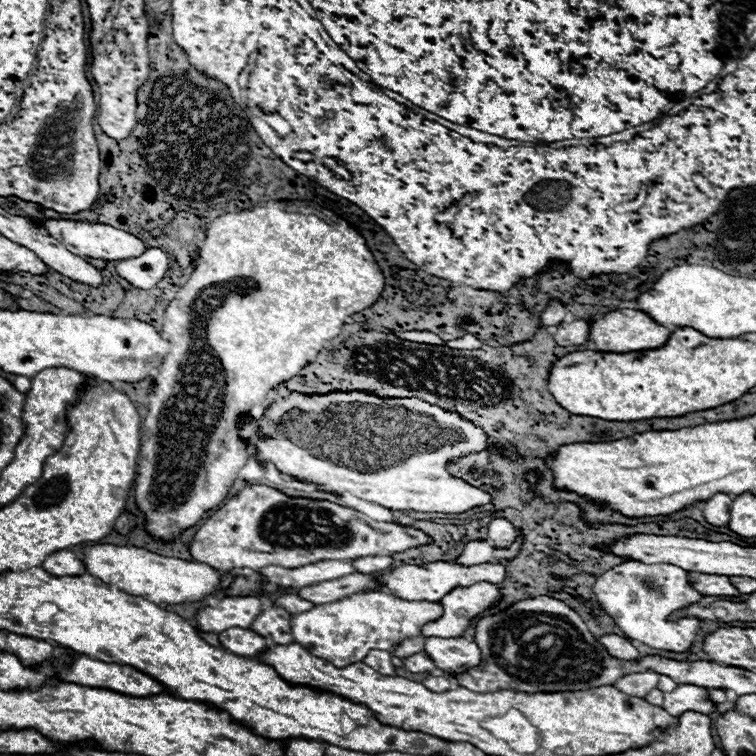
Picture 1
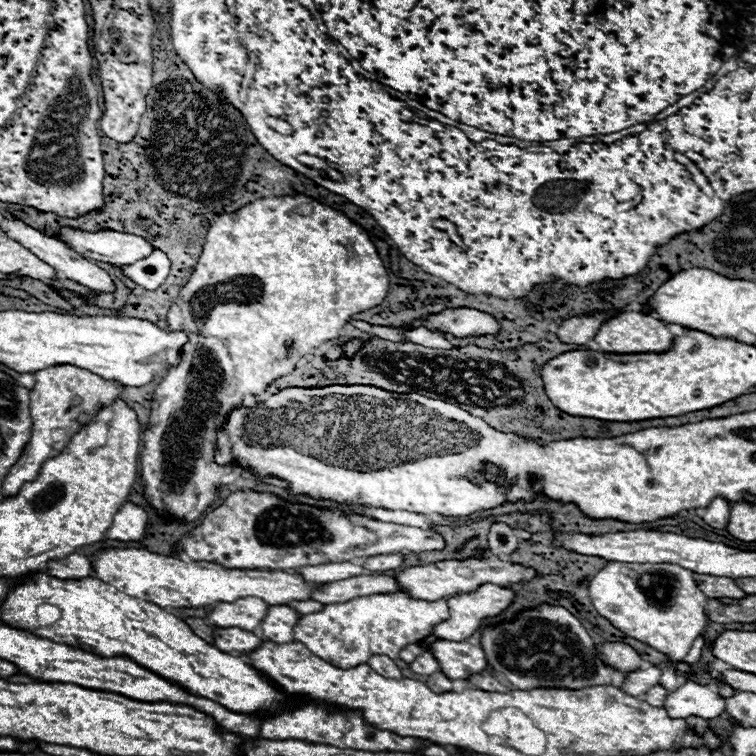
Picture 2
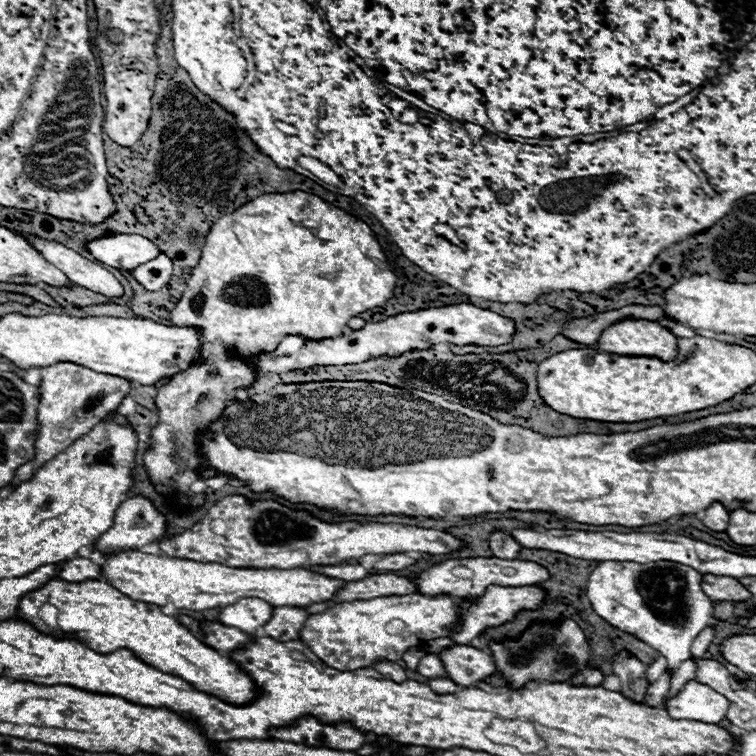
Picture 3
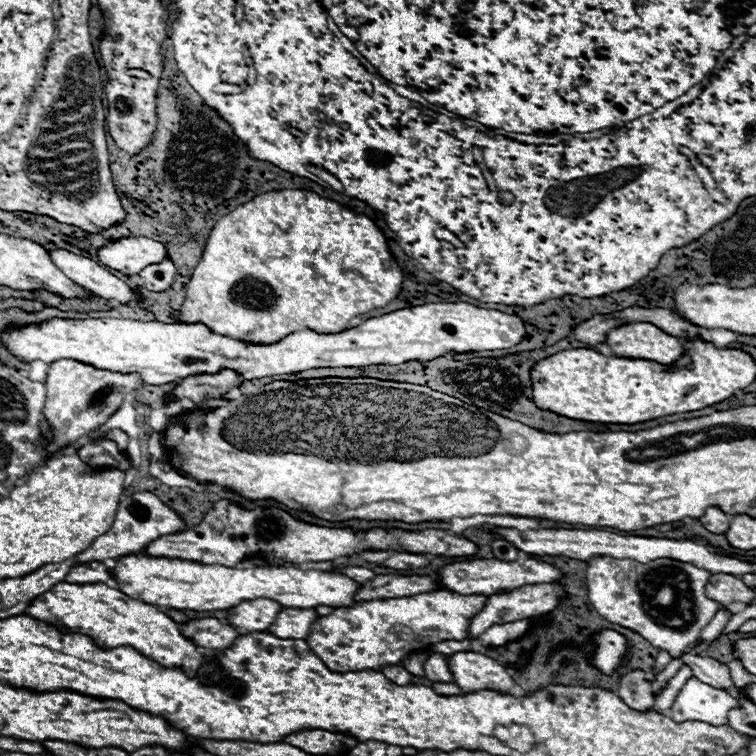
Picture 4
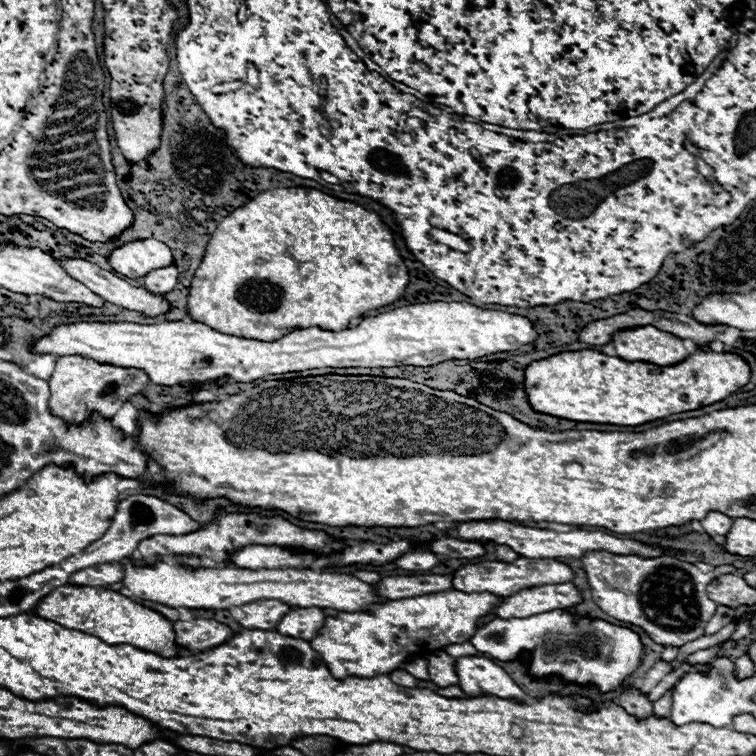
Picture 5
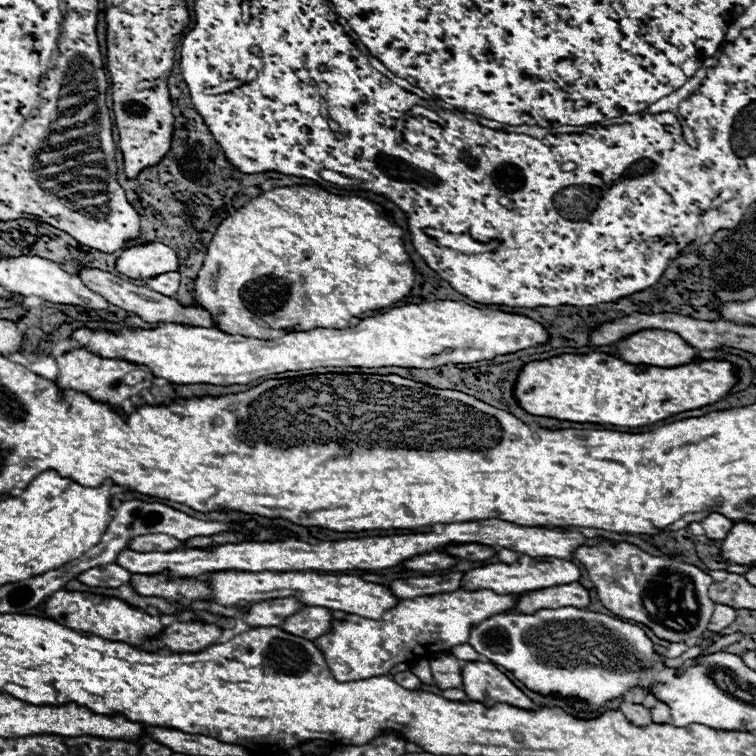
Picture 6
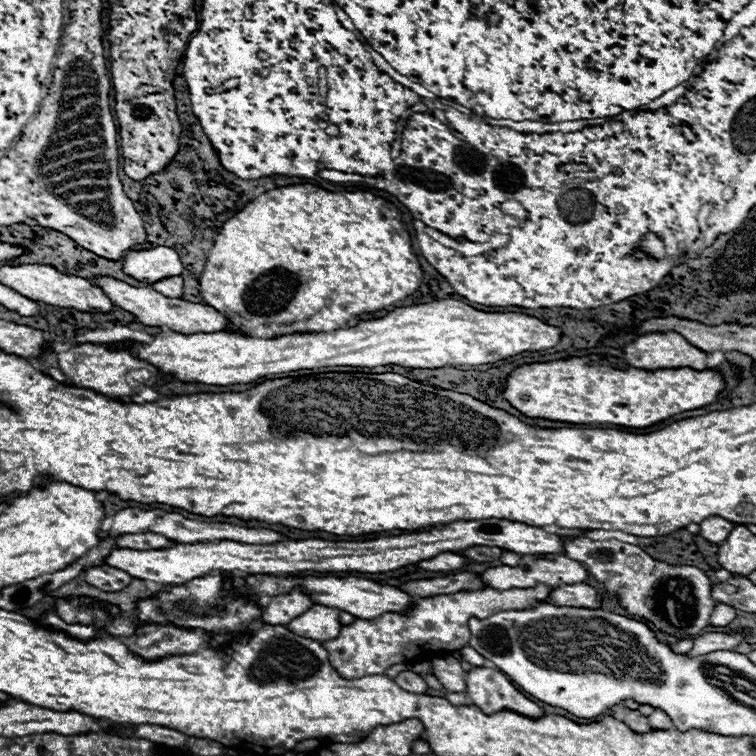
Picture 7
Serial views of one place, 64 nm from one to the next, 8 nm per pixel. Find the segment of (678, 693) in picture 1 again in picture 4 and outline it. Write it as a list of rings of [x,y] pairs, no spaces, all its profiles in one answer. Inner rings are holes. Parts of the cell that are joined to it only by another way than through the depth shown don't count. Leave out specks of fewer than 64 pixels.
[[[690,678],[676,696],[669,716],[676,722],[698,720],[712,726],[728,724],[728,712],[738,702],[722,690],[716,690],[698,678]]]

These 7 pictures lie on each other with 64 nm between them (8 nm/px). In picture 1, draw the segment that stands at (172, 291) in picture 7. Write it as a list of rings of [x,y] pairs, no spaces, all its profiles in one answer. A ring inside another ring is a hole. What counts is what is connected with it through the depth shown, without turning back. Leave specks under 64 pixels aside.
[[[148,246],[144,254],[136,258],[114,262],[114,270],[120,278],[128,280],[132,286],[140,290],[150,290],[164,278],[168,270],[168,256],[160,248]]]

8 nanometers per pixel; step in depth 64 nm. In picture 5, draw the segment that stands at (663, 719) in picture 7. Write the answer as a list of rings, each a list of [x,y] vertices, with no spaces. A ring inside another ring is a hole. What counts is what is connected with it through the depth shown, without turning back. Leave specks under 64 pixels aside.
[[[668,690],[660,700],[654,702],[654,714],[658,718],[668,718],[670,716],[670,706],[672,706],[672,690]]]

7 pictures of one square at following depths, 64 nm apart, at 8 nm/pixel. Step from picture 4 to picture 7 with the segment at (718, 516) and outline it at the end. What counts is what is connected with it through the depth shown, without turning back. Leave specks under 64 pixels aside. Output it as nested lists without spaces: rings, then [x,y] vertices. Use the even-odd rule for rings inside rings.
[[[710,516],[710,518],[706,518],[706,520],[700,524],[700,528],[702,528],[702,536],[704,536],[708,542],[722,544],[722,542],[728,538],[728,534],[732,532],[734,524],[728,522],[728,520],[724,520],[724,518],[720,518],[720,516]]]

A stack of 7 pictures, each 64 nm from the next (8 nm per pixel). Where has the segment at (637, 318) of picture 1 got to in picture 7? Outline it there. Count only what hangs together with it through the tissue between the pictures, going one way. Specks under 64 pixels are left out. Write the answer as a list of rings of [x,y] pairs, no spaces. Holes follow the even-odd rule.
[[[650,332],[624,346],[624,360],[642,370],[706,368],[706,354],[676,332]]]

